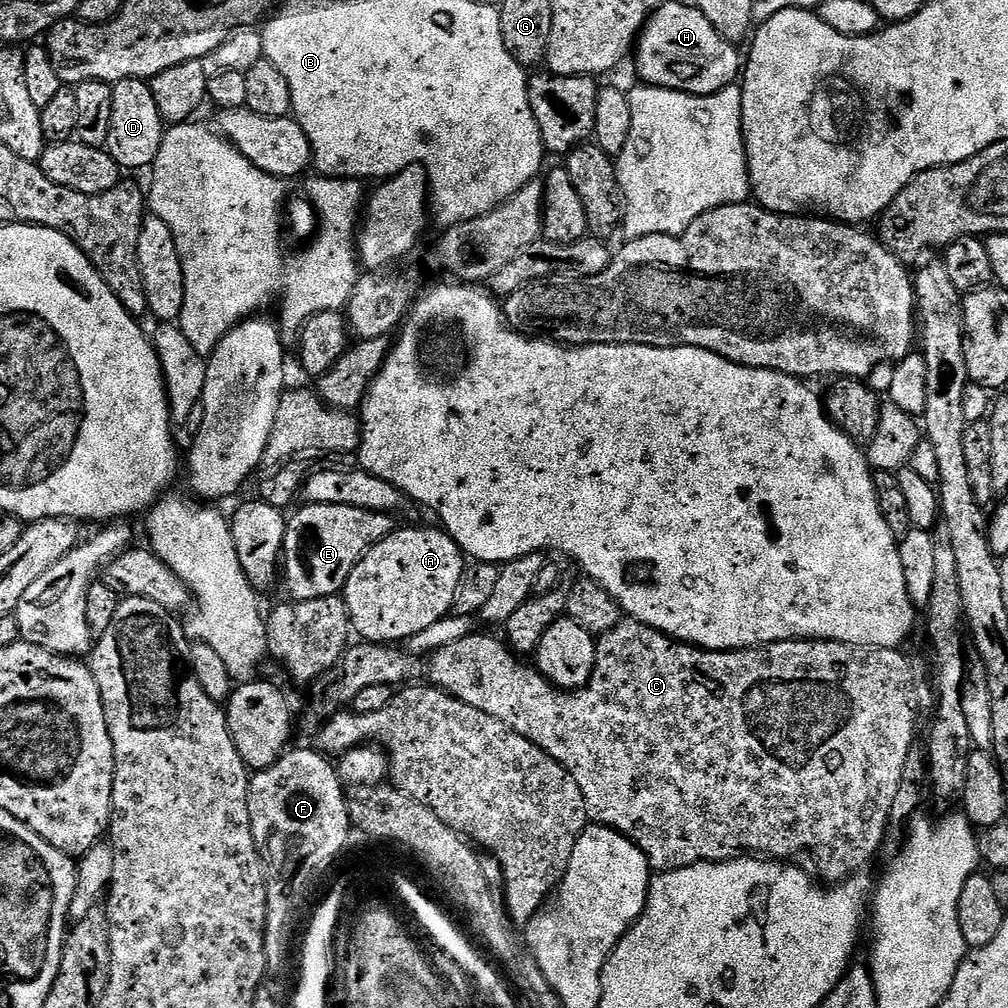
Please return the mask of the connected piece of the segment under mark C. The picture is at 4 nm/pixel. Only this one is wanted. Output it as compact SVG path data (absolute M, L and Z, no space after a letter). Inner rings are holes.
M631 618L621 619L618 627L604 633L596 641L596 661L592 677L588 679L585 688L575 690L561 690L544 678L544 675L537 672L535 667L524 664L516 664L518 656L516 652L508 646L499 636L479 636L473 634L466 638L458 638L458 642L450 642L450 646L442 646L438 651L431 653L429 664L426 664L426 676L433 685L441 688L442 691L450 693L454 698L466 702L466 706L474 706L474 710L482 710L494 718L498 718L506 726L510 726L522 738L534 742L550 758L554 758L564 769L578 782L578 790L582 790L582 798L588 807L588 815L595 823L604 825L605 828L614 828L624 835L627 840L632 840L640 847L642 854L646 854L649 868L657 873L673 872L679 868L685 868L691 864L701 862L719 862L721 860L731 860L737 854L759 854L764 858L796 858L799 852L805 852L810 859L816 863L815 871L820 871L819 879L824 882L844 882L859 870L863 864L868 864L876 856L876 851L880 848L880 843L884 840L884 831L890 828L892 819L892 793L896 791L898 783L898 770L906 766L906 758L913 755L912 743L916 740L916 672L912 669L912 664L903 656L903 651L894 648L867 648L866 646L854 646L853 644L843 644L837 640L783 640L773 644L764 644L760 648L739 648L733 652L711 652L705 648L696 648L692 644L681 644L679 640L646 626L642 622Z

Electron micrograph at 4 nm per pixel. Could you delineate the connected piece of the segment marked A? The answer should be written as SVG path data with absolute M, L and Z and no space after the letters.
M397 527L354 566L342 599L361 641L387 645L403 642L453 611L466 557L447 532L436 528Z

